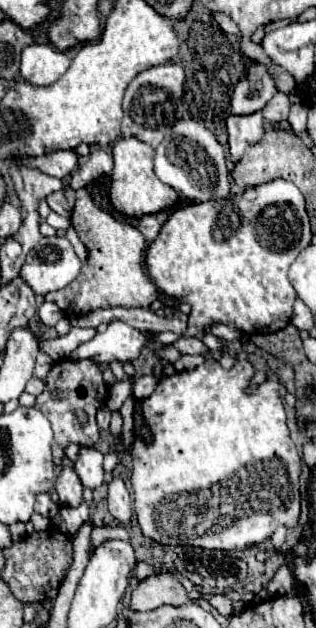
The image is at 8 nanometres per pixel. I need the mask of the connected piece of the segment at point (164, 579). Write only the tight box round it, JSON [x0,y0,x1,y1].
[130,572,186,612]

